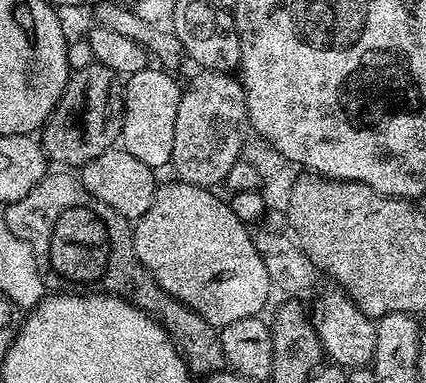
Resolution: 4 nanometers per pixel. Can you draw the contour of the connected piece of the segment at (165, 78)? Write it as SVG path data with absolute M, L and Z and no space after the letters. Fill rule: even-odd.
M146 68L128 75L123 82L125 113L121 116L120 145L131 152L135 160L143 160L143 164L154 168L168 167L173 161L175 116L179 116L179 100L183 93L173 78L176 77L170 71Z

